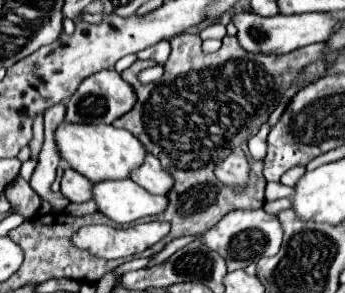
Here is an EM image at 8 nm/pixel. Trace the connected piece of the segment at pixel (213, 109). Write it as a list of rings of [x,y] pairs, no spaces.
[[[177,34],[171,38],[171,54],[163,66],[163,76],[157,82],[141,84],[139,72],[157,66],[153,60],[135,60],[121,76],[135,88],[137,104],[131,112],[113,122],[117,128],[129,130],[159,158],[161,166],[171,172],[175,186],[169,192],[169,206],[157,216],[159,222],[169,222],[171,232],[161,242],[173,238],[203,234],[213,228],[225,214],[233,210],[261,208],[265,198],[263,162],[249,160],[249,184],[245,188],[231,188],[217,180],[215,168],[231,154],[233,148],[243,148],[247,154],[247,140],[255,136],[261,124],[281,102],[283,92],[295,78],[313,62],[321,60],[327,44],[309,44],[281,56],[263,56],[245,52],[237,36],[225,36],[223,46],[213,54],[203,54],[199,34]]]

